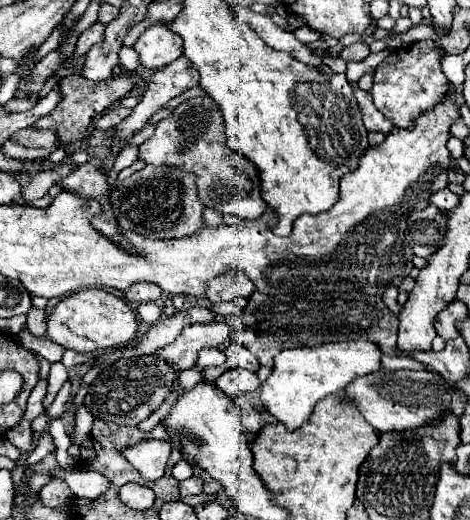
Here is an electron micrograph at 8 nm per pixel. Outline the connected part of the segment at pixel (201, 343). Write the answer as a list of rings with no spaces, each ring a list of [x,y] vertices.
[[[214,321],[206,325],[184,327],[182,333],[170,345],[156,351],[158,357],[172,363],[178,371],[188,369],[196,363],[198,351],[206,347],[218,347],[232,337],[232,329],[226,321]]]

